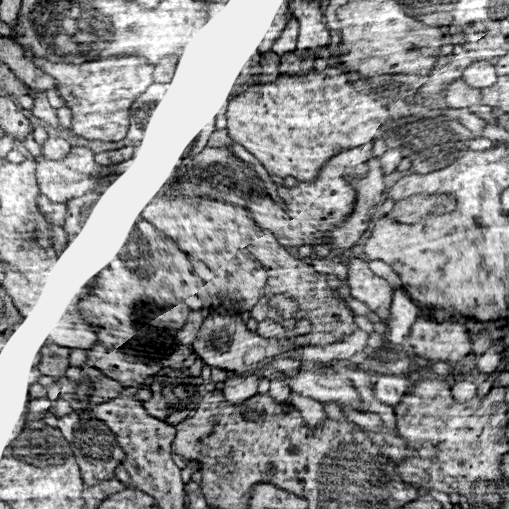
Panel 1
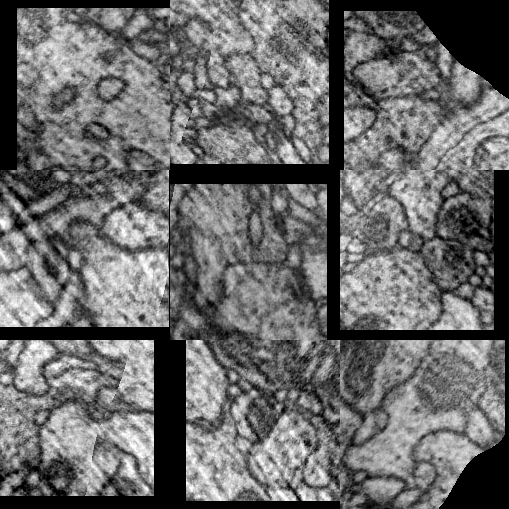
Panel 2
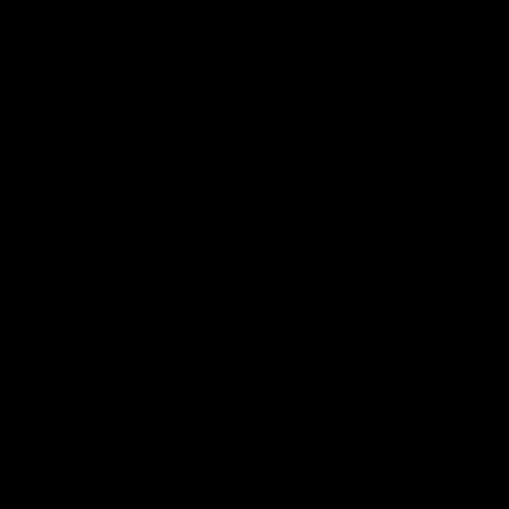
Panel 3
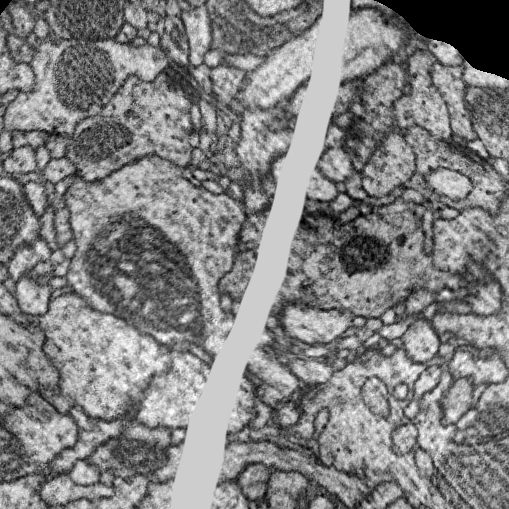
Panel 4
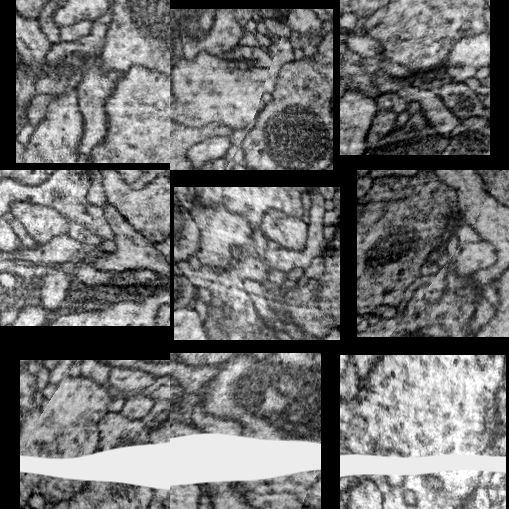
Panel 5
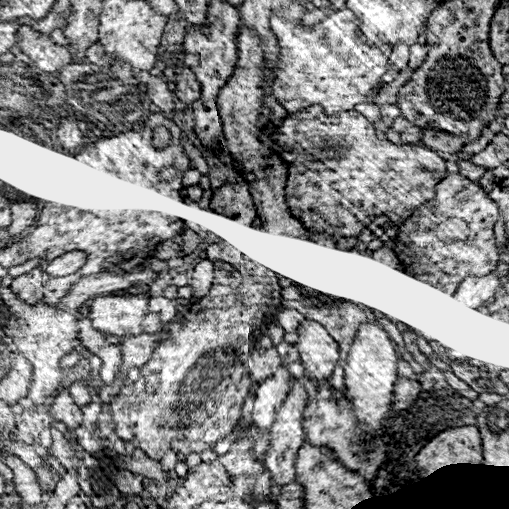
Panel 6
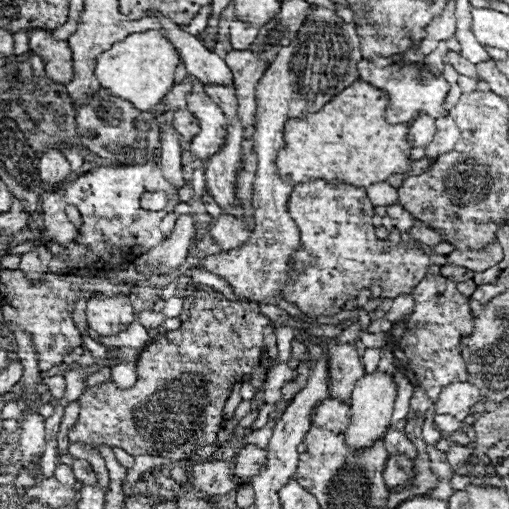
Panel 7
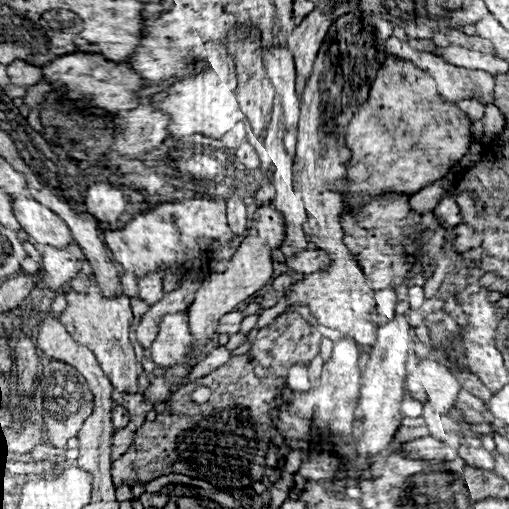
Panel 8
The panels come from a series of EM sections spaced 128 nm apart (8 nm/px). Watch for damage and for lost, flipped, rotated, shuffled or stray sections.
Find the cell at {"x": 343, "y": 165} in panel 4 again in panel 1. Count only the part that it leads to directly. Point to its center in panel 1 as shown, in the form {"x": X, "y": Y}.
{"x": 238, "y": 390}

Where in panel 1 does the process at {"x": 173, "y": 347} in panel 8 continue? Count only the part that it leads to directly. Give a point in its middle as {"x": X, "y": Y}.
{"x": 430, "y": 340}

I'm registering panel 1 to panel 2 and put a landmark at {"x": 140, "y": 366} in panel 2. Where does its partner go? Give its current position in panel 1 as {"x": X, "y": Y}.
{"x": 264, "y": 117}

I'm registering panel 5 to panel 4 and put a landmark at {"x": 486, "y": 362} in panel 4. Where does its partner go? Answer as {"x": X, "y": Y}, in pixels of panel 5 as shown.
{"x": 219, "y": 246}

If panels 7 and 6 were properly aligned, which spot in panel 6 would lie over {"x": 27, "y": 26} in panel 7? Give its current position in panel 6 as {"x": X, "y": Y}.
{"x": 15, "y": 18}

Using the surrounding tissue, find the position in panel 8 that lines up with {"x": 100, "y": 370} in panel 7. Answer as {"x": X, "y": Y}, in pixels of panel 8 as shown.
{"x": 162, "y": 400}

